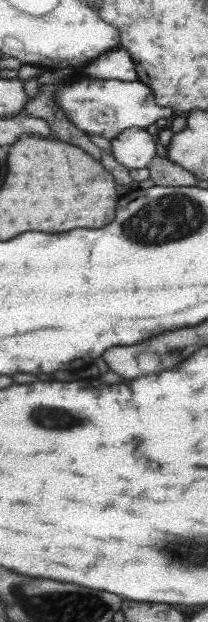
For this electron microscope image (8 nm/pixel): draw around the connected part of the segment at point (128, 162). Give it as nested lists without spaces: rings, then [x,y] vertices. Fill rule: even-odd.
[[[123,129],[110,140],[110,155],[126,169],[146,168],[155,157],[155,142],[146,129]]]

